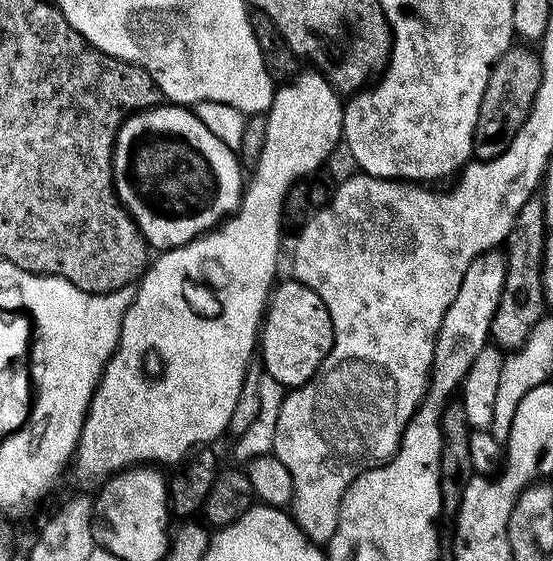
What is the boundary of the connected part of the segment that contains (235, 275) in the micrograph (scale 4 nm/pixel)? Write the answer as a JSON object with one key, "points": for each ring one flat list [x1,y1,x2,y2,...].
{"points":[[316,69,305,70,292,76,291,81,282,82,285,84,282,87,280,84,273,92,273,100,267,112,269,117,267,121,267,141,263,141,263,153,259,153,256,164,252,168,252,171,254,170,253,180,250,183,248,180,244,184,241,204,237,206,237,210,216,229,206,231,204,235,197,236,196,239,183,244,181,247,172,247,170,251,160,252,136,284,133,304,125,310,117,347,113,350,112,357,109,358,109,364,105,367,105,372,101,374,101,380,97,383,93,400,89,402,89,410,85,412,85,423,81,426,81,435,77,438,75,460,77,459,77,475,79,478,101,481,106,477,116,475,119,471,138,465,162,465,161,463,177,462,177,464,180,464,186,458,184,455,192,447,197,447,200,443,209,443,212,439,219,438,221,434,224,436,228,432,228,422,231,421,235,403,239,399,240,389,243,388,248,365,254,360,255,348,259,343,261,324,265,317,265,309,275,286,275,280,278,278,278,276,276,277,277,254,281,251,281,223,283,224,285,194,292,183,312,176,314,174,312,171,336,149,337,143,339,147,343,139,341,126,343,125,345,109,342,96,325,80,320,71]]}

